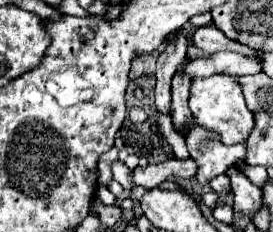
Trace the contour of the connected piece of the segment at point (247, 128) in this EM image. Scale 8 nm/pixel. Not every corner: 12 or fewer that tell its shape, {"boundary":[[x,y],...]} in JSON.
{"boundary":[[230,75],[192,79],[188,107],[224,145],[246,141],[254,115]]}

